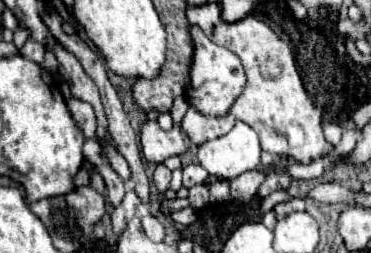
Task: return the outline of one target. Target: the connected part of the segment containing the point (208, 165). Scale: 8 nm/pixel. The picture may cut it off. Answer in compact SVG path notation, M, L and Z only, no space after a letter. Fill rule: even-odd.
M237 121L227 135L199 145L197 159L209 175L235 179L261 163L259 137L247 123Z

